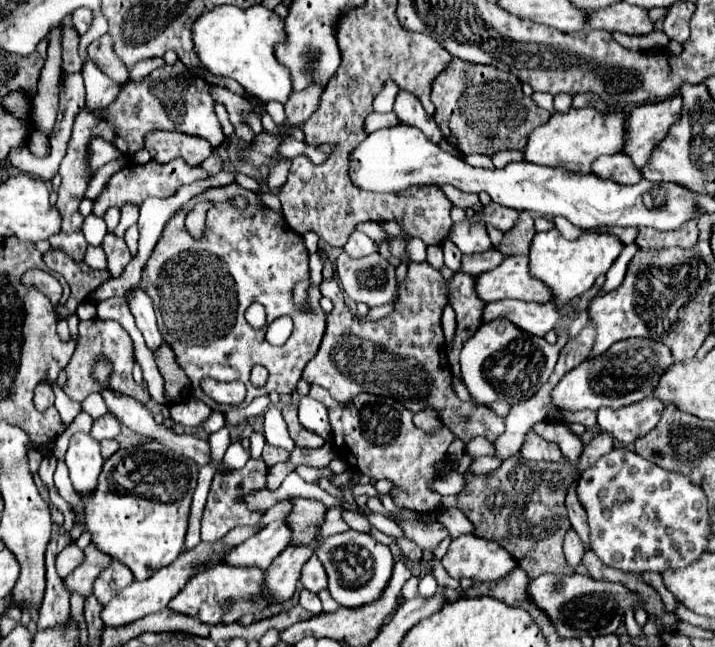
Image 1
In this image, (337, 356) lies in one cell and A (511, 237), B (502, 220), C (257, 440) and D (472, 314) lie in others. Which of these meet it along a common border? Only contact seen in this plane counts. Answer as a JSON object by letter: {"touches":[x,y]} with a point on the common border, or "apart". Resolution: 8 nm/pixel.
{"A":"apart","B":"apart","C":"apart","D":{"touches":[448,363]}}

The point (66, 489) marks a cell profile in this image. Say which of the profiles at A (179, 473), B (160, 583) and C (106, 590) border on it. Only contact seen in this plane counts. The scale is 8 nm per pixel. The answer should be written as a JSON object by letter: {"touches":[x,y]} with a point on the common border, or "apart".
{"A":{"touches":[81,504]},"B":"apart","C":"apart"}

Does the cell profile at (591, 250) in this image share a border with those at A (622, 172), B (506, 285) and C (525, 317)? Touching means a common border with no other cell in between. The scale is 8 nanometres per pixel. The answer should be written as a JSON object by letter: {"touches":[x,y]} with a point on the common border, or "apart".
{"A":"apart","B":{"touches":[538,279]},"C":{"touches":[554,305]}}

